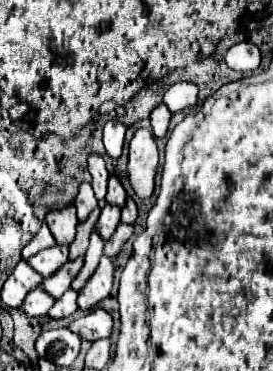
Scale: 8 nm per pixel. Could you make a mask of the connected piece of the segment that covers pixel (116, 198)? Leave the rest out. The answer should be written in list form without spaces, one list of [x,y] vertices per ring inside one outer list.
[[[110,175],[110,179],[108,179],[108,193],[106,193],[106,203],[122,207],[122,205],[124,205],[124,201],[126,201],[126,191],[124,191],[124,187],[122,187],[120,179],[118,179],[116,175]]]

